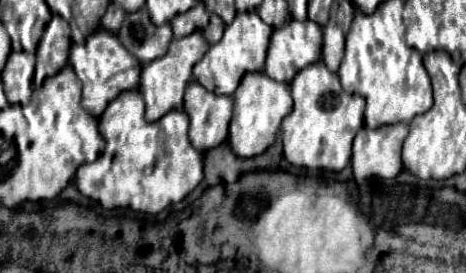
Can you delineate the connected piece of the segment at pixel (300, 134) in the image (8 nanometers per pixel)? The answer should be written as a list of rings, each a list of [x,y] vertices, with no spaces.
[[[322,61],[304,67],[290,83],[294,109],[282,121],[284,159],[300,169],[324,169],[338,173],[350,161],[352,139],[363,126],[364,98],[344,93],[336,73],[330,73]]]

